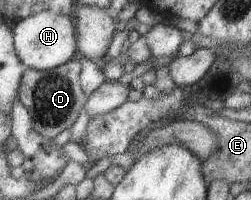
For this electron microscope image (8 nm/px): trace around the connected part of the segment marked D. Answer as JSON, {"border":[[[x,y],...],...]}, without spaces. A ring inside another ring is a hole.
{"border":[[[74,58],[51,70],[41,71],[26,68],[19,81],[17,98],[27,109],[35,133],[45,139],[53,139],[64,129],[69,129],[75,122],[79,111],[84,107],[86,96],[80,87],[81,67]]]}

